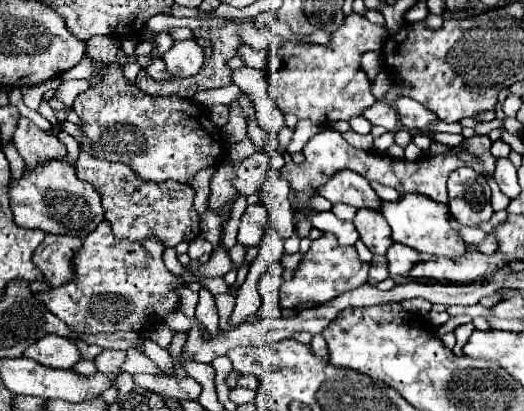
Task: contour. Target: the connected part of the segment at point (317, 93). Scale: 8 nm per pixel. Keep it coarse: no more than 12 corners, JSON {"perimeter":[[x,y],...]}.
{"perimeter":[[346,16],[328,44],[280,42],[280,110],[322,126],[376,102],[360,56],[388,32]]}

